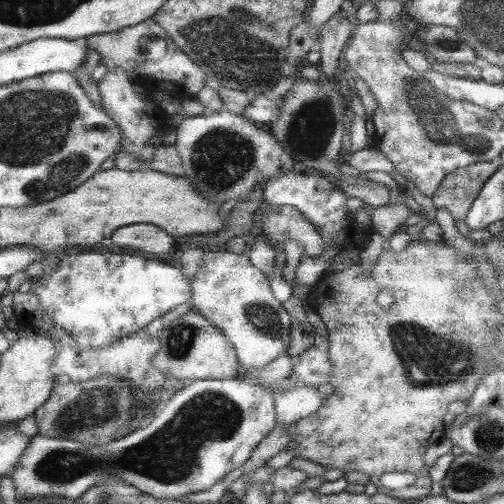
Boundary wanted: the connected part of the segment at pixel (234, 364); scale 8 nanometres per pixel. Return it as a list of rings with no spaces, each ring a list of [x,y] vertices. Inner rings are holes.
[[[189,311],[171,321],[158,334],[159,348],[151,360],[151,367],[159,373],[169,372],[176,383],[192,380],[223,380],[236,378],[240,373],[236,354],[223,333],[199,313]]]

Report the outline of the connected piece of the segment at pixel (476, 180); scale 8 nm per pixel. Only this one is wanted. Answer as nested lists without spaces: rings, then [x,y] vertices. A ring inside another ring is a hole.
[[[500,158],[477,162],[443,176],[431,200],[435,209],[443,208],[454,221],[463,220],[481,186],[500,168]]]

